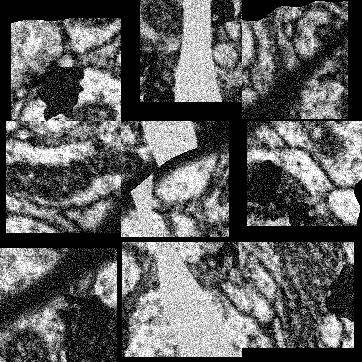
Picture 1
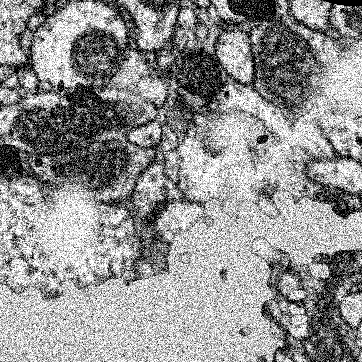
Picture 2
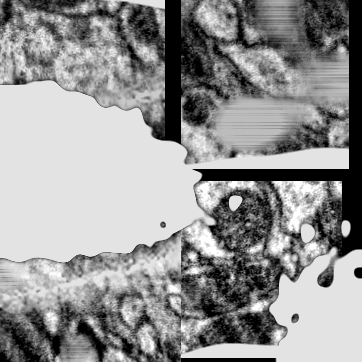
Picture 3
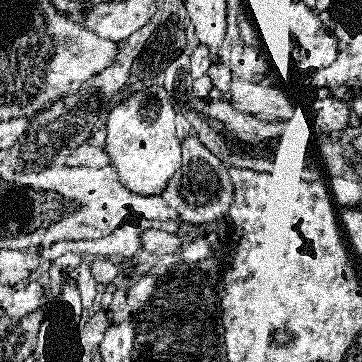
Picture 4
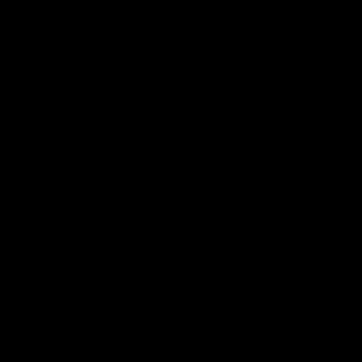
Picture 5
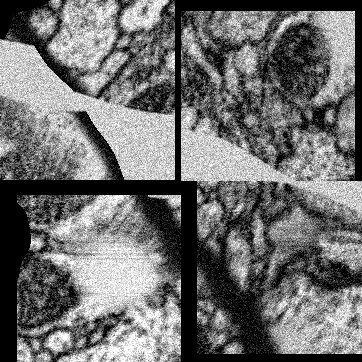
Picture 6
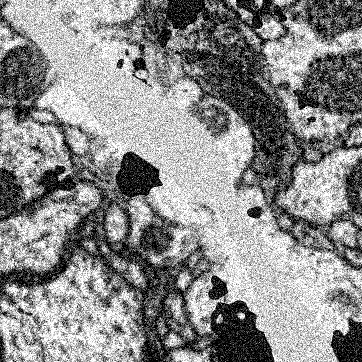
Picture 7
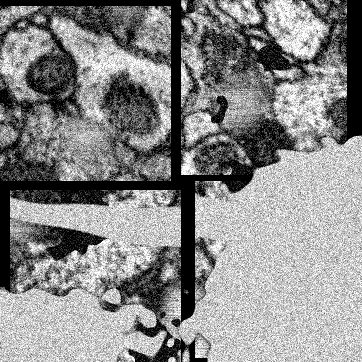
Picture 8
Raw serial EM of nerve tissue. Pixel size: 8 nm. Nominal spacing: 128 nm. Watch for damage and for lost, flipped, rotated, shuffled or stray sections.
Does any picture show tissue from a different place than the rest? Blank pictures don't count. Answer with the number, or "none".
none

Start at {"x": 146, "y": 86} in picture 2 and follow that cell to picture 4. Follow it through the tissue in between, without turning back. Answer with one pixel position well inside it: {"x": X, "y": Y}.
{"x": 199, "y": 61}

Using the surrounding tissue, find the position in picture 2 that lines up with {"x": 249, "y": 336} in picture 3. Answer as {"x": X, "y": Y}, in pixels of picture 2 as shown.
{"x": 88, "y": 175}

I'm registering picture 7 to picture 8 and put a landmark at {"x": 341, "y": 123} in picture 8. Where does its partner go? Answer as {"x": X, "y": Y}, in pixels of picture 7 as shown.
{"x": 330, "y": 94}

